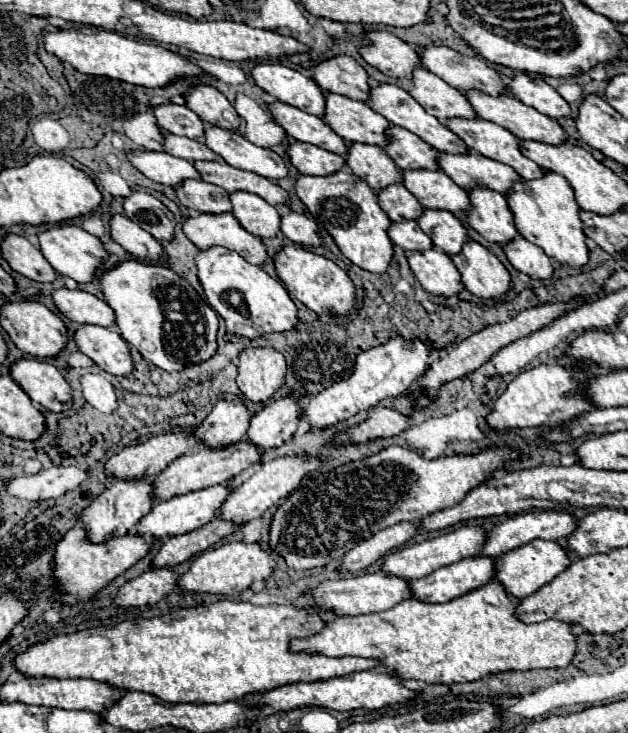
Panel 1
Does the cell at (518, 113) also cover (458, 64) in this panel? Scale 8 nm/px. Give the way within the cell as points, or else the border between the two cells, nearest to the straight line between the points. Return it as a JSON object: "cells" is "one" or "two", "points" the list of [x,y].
{"cells":"two","points":[[465,93],[466,91],[476,90],[485,93],[486,95],[491,95],[492,97],[509,94]]}

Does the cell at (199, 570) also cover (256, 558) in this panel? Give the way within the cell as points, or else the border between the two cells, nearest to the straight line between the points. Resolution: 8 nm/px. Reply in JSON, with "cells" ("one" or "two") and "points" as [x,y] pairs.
{"cells":"one","points":[[197,564],[249,552]]}

